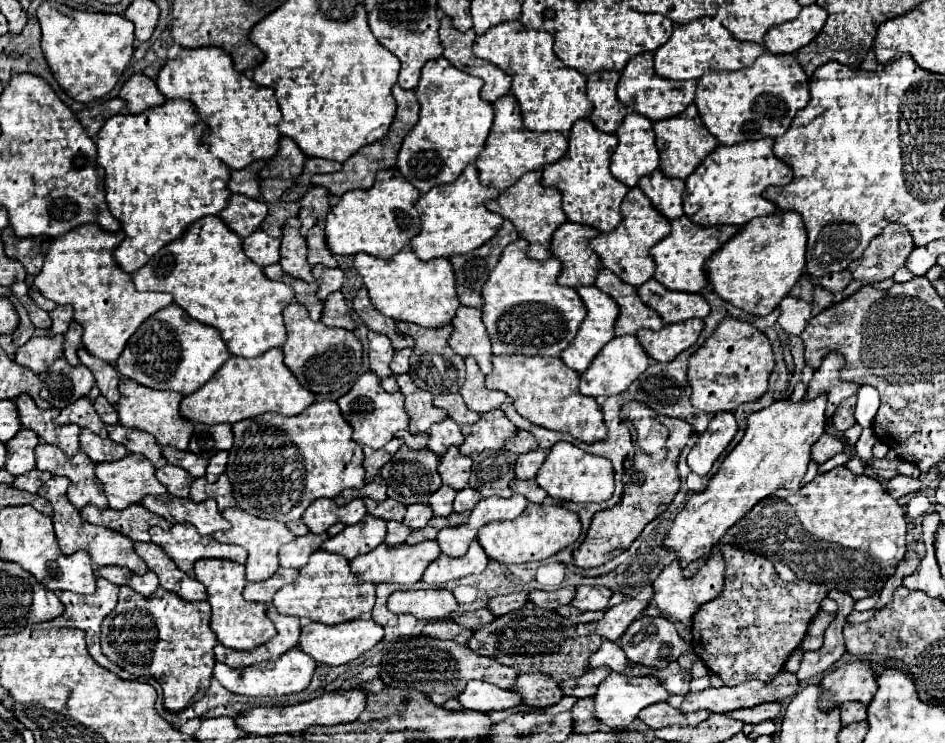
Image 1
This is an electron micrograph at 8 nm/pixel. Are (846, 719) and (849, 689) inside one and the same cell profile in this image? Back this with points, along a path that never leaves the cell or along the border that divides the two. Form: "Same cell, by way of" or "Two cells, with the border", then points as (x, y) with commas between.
Two cells, with the border (838, 708), (842, 704), (846, 704), (846, 702), (859, 702), (860, 704), (867, 706)

